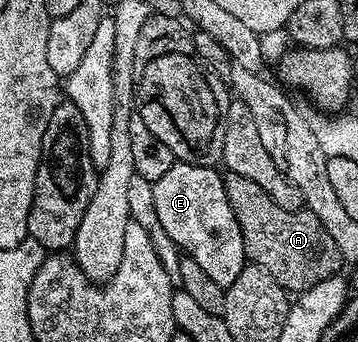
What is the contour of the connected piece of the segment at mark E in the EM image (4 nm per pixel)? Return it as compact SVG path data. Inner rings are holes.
M174 161L171 172L159 176L159 180L152 183L154 190L155 213L163 231L177 245L184 257L196 260L203 267L203 272L215 280L215 284L226 287L235 284L239 272L247 265L245 249L243 248L243 232L239 232L239 224L235 220L235 212L227 200L224 177L216 174L213 166L197 166L193 162Z

